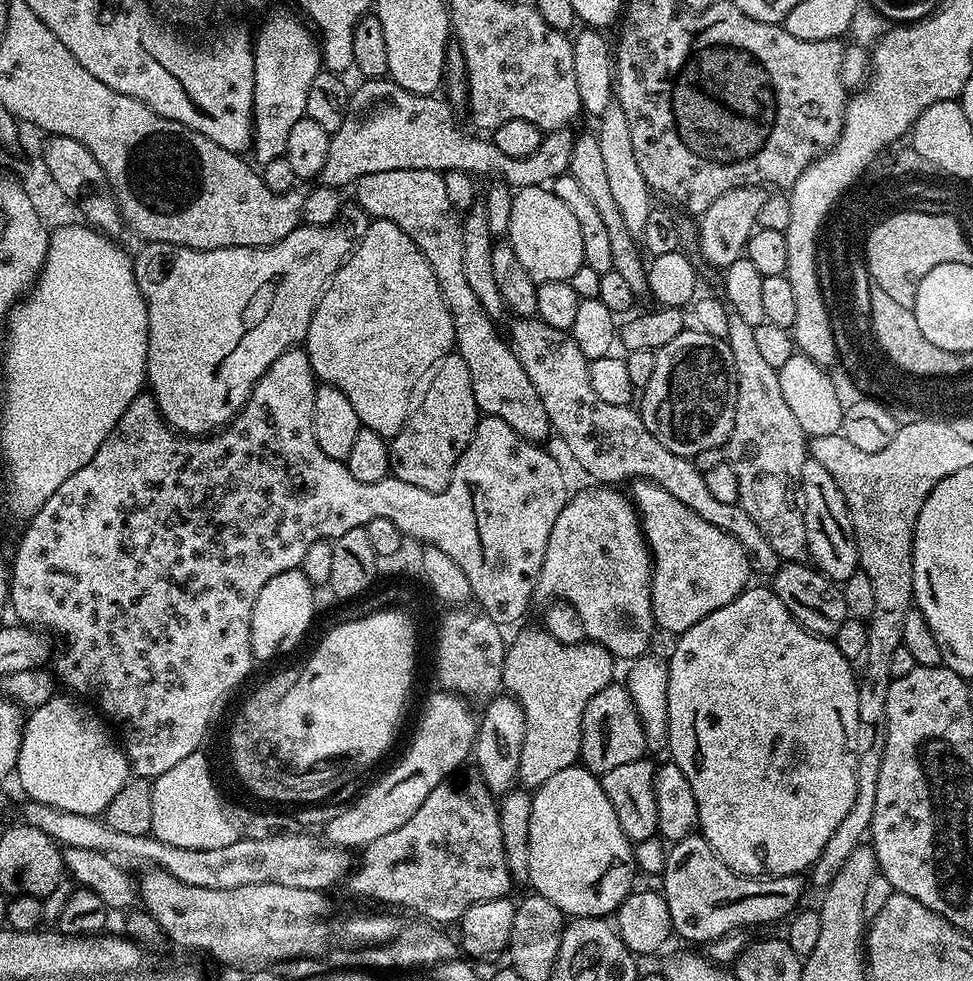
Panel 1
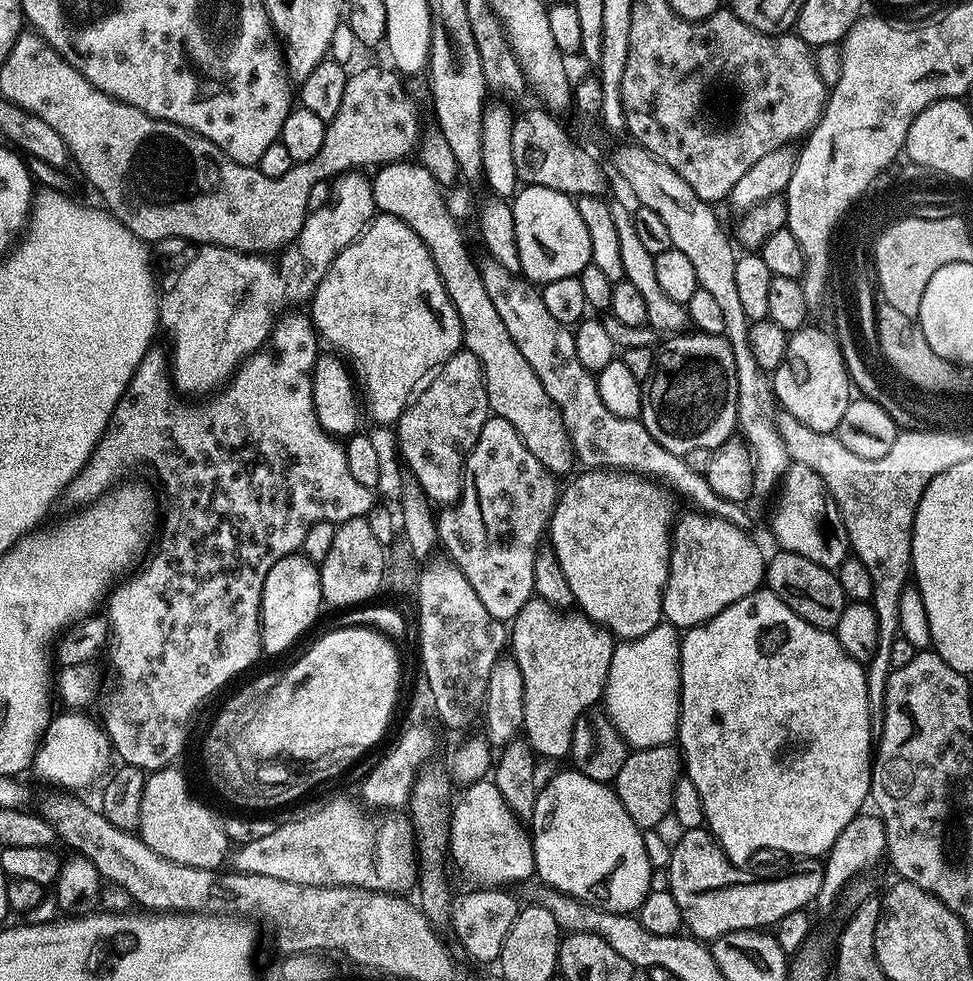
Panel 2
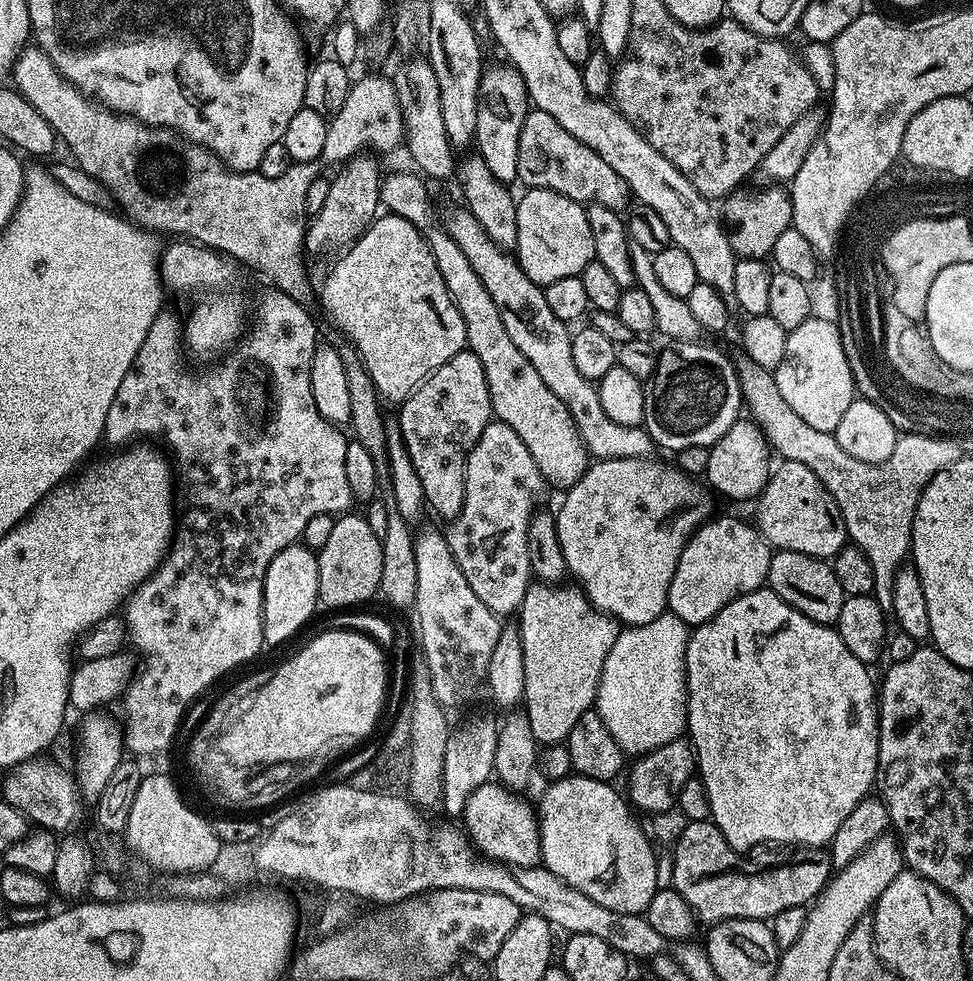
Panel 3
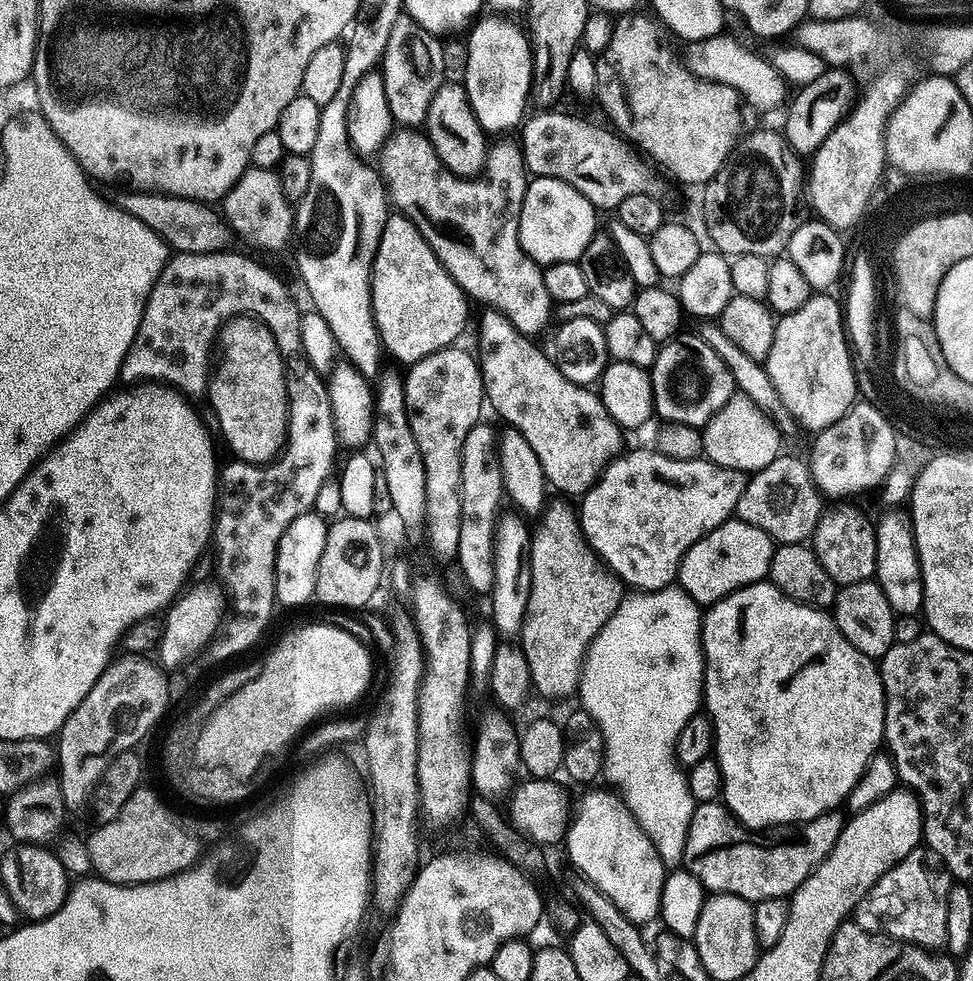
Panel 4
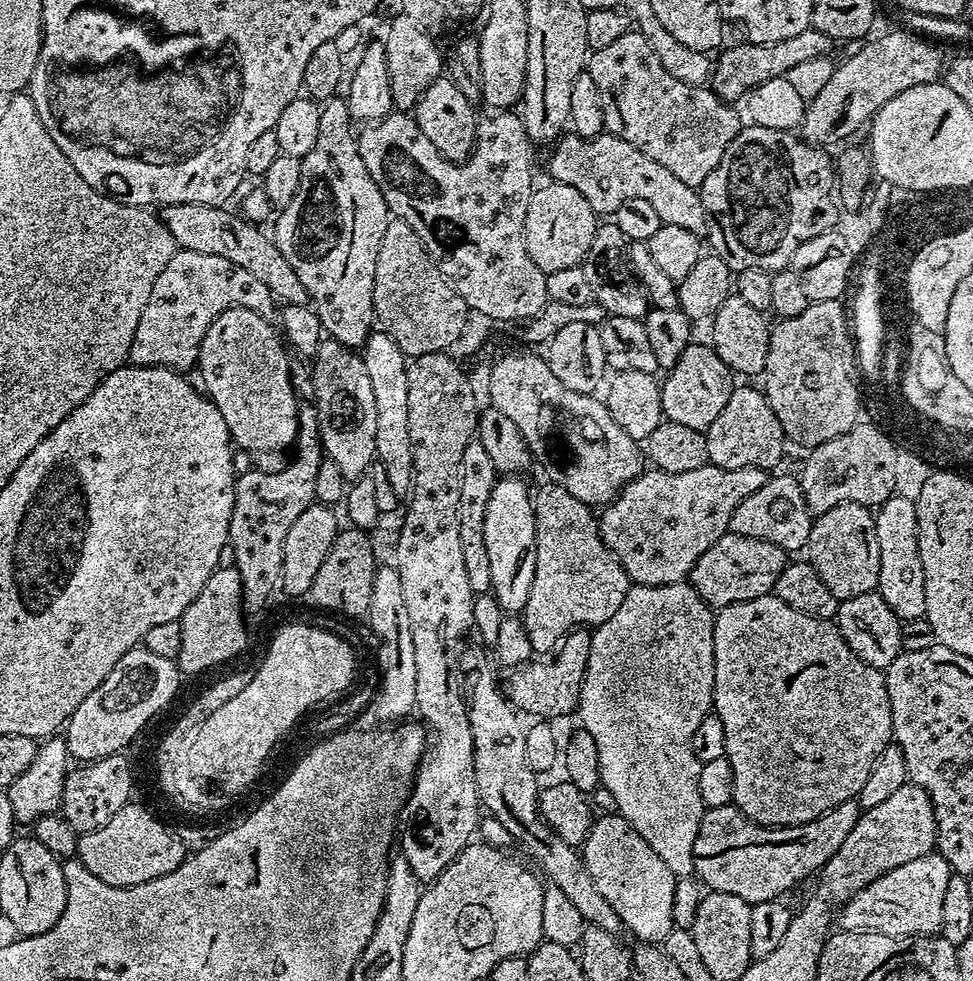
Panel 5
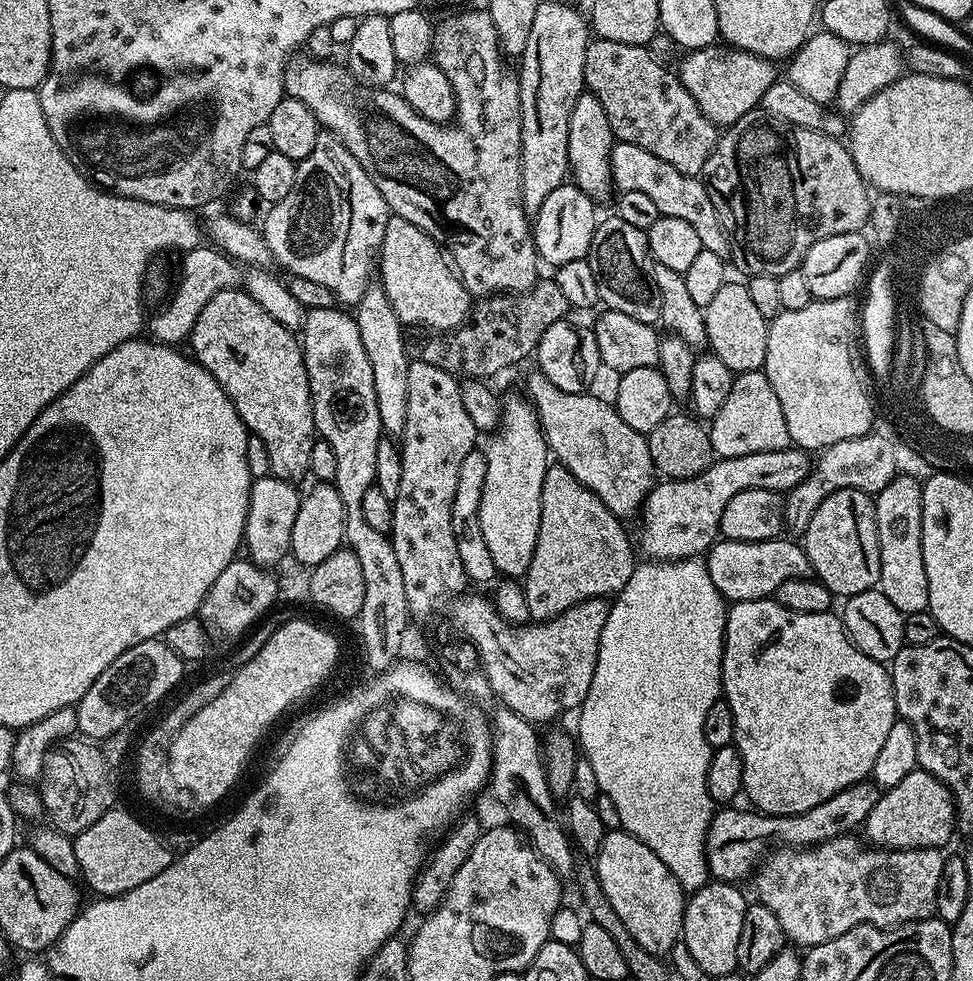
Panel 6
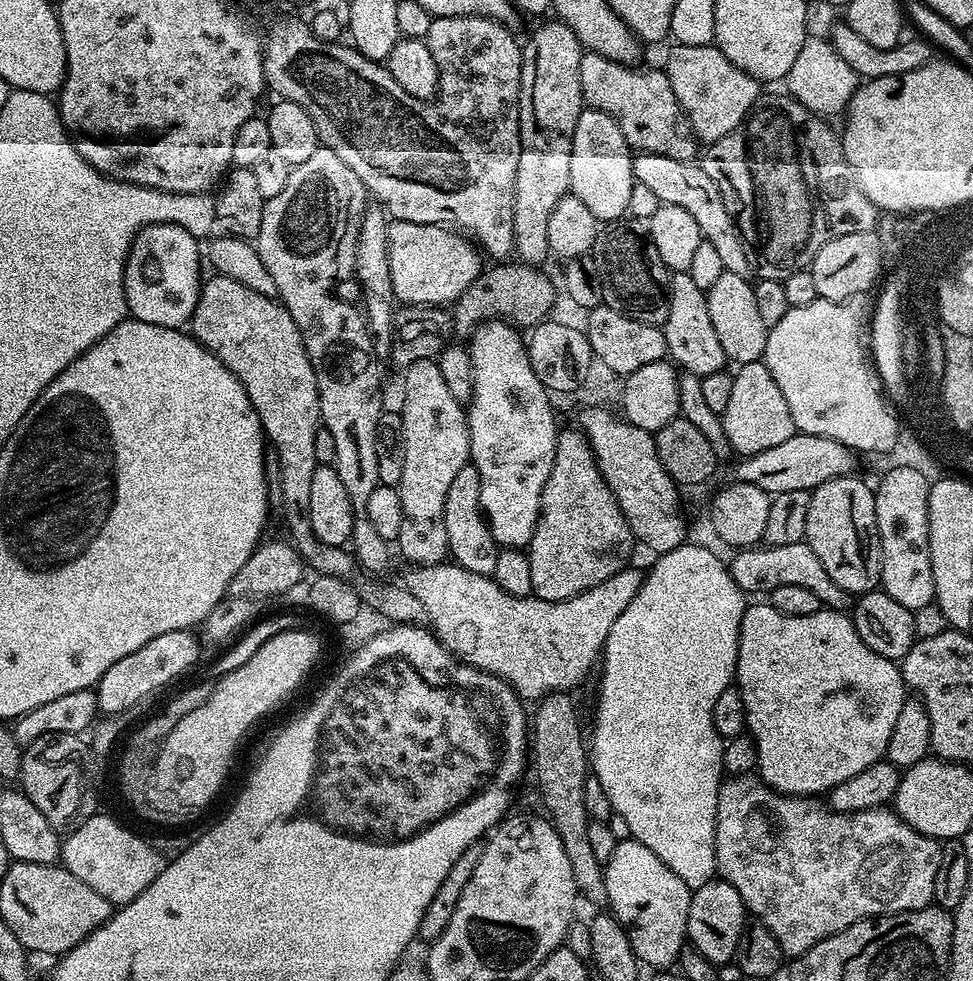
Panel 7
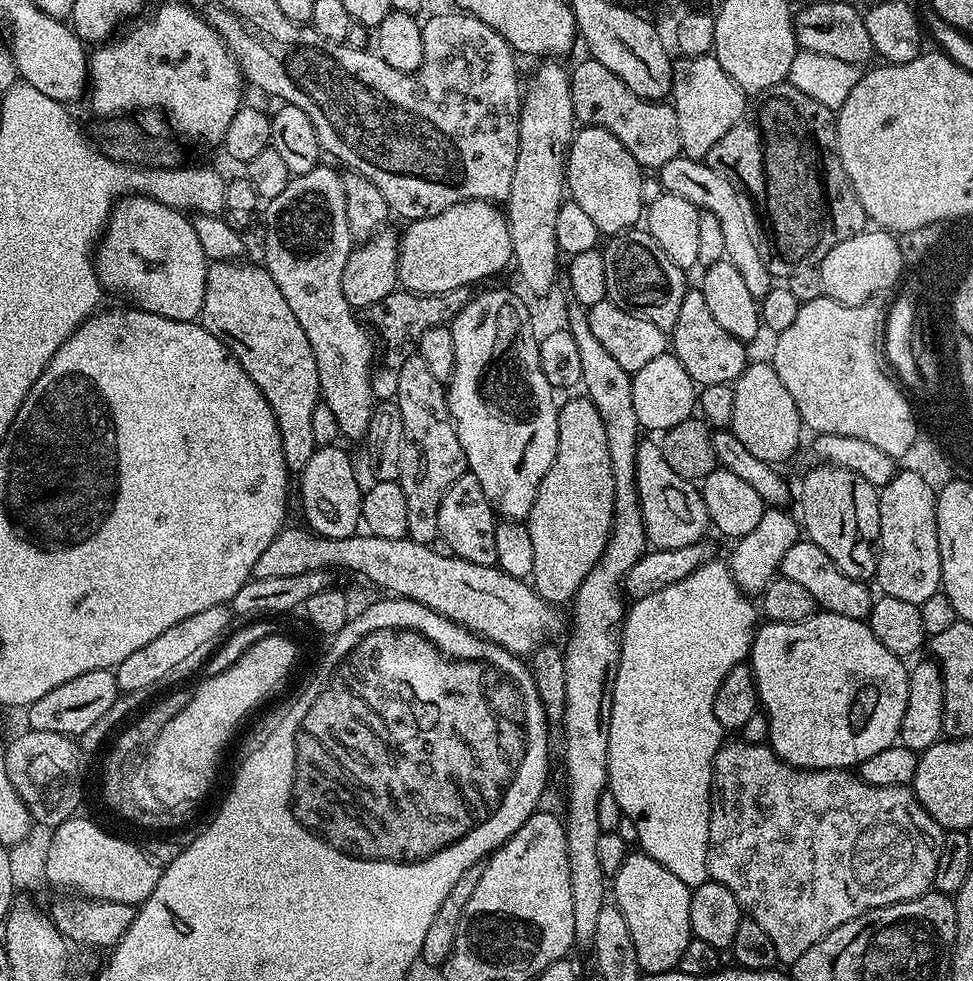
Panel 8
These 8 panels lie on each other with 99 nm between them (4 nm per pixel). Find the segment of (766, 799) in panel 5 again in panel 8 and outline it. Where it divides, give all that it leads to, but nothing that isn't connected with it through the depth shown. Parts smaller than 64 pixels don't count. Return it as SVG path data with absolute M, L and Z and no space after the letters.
M820 610L817 611L816 615L793 624L761 623L756 629L756 637L752 640L750 667L752 677L756 680L756 695L759 707L768 720L767 743L776 753L776 757L785 760L787 764L793 764L796 768L843 768L852 770L862 762L866 762L866 758L878 754L878 750L886 750L891 744L897 743L902 718L906 714L910 668L901 657L895 656L890 650L886 650L886 646L882 646L882 642L878 642L878 638L874 638L874 630L870 630L870 626L865 621L842 618L842 614Z

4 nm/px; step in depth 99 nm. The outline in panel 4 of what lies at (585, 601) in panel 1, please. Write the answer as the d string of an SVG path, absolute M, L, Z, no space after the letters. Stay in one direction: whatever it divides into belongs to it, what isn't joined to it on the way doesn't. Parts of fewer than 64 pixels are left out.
M654 448L626 452L617 455L601 472L595 484L579 497L580 533L599 557L600 563L618 581L625 585L628 583L632 587L629 589L644 594L661 592L679 577L680 563L686 550L710 534L710 530L722 526L722 522L733 519L746 478L743 473L722 468L705 458L678 461L666 458L666 454L657 452Z

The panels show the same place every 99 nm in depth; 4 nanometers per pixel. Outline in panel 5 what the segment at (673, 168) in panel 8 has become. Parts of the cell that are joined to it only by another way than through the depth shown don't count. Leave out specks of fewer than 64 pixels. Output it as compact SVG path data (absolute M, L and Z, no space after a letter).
M565 134L551 145L548 156L548 172L558 184L569 184L590 202L590 206L601 217L611 217L630 198L646 198L658 213L661 224L682 226L695 236L703 237L708 230L708 215L702 206L702 198L697 189L686 186L677 176L670 174L666 166L646 158L638 146L630 146L618 134L601 134L585 138L575 134Z

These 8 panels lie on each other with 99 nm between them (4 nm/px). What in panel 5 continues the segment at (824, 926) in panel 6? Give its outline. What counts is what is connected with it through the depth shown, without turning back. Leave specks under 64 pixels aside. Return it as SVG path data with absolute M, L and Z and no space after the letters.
M936 850L926 853L922 858L913 858L902 866L894 866L894 870L882 874L880 878L858 890L842 905L838 912L839 927L845 932L877 932L887 936L930 936L939 933L946 882L950 882L953 874L946 858Z

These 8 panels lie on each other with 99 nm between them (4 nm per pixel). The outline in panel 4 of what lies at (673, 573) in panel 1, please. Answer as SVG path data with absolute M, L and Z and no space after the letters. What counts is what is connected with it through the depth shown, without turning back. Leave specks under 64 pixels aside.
M738 519L722 522L706 534L686 554L680 563L679 587L701 606L711 606L742 586L757 584L770 570L774 542L758 526L750 526Z

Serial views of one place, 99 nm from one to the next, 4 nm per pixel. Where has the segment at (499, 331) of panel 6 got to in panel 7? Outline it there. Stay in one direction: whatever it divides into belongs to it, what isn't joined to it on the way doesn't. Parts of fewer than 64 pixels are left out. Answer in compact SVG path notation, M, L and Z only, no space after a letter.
M498 262L492 267L485 267L479 276L474 278L474 282L470 282L468 289L463 292L459 298L451 305L452 320L447 316L447 311L441 310L436 306L404 306L395 313L395 333L394 333L394 357L400 363L400 366L407 366L425 359L426 354L439 353L442 344L436 341L436 332L440 336L444 336L447 332L456 331L458 335L464 336L460 338L471 337L473 331L480 327L481 324L501 319L520 330L531 330L537 324L543 324L549 319L552 307L556 304L556 292L558 296L558 288L552 285L552 280L546 273L540 272L539 267L523 262Z

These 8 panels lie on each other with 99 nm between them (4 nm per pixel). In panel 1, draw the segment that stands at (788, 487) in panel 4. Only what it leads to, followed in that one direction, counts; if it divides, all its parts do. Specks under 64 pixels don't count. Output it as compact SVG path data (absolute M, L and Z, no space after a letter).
M808 458L802 466L802 494L804 495L804 517L806 518L806 542L811 563L824 575L837 582L850 578L860 567L860 555L852 529L852 519L838 490L838 482L830 478L830 470L822 462Z

